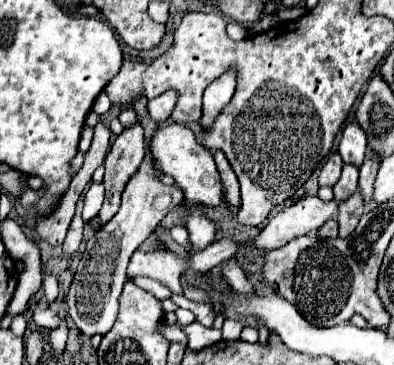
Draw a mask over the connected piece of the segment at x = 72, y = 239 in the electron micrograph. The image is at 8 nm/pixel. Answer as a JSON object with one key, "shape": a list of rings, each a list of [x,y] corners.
{"shape":[[[79,201],[79,203],[77,203],[77,213],[75,213],[75,217],[73,217],[73,221],[71,221],[71,227],[69,227],[69,231],[67,231],[67,237],[65,237],[65,241],[63,241],[63,255],[65,255],[65,259],[71,259],[71,257],[77,253],[77,249],[79,249],[79,245],[81,245],[83,225],[85,225],[85,221],[81,219],[81,201]]]}

